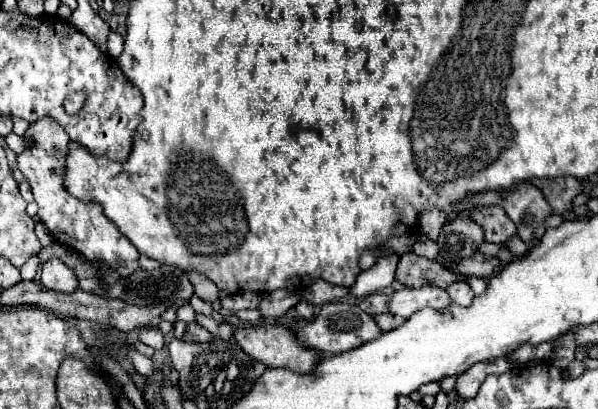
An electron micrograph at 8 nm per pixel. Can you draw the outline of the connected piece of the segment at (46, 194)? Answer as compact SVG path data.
M41 117L29 125L23 139L27 145L23 153L17 155L17 165L29 181L33 197L39 205L39 221L55 235L55 239L61 245L83 253L87 259L103 259L109 267L117 269L121 277L139 269L139 251L117 227L113 227L113 221L101 213L101 205L93 205L93 201L77 201L77 197L69 197L69 193L65 193L63 165L71 141L65 129L61 129L53 117Z

